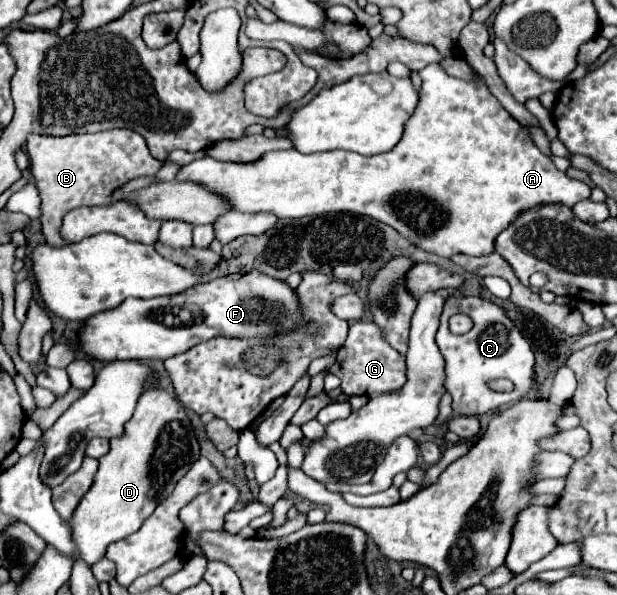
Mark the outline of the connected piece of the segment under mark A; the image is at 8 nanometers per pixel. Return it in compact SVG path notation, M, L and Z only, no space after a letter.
M428 64L420 70L420 78L420 104L412 120L408 120L404 140L400 140L392 152L370 158L350 150L320 154L300 154L298 150L268 152L268 156L256 160L256 164L228 164L206 156L182 166L176 180L202 182L212 188L212 192L226 196L232 208L240 212L264 210L276 212L280 218L320 216L326 212L366 214L392 226L414 246L444 258L454 254L492 254L496 236L512 226L524 210L542 204L564 204L572 208L576 202L590 198L590 186L560 172L552 160L538 150L530 134L498 104L498 98L480 76L476 76L476 80L462 80L446 74L440 64Z

